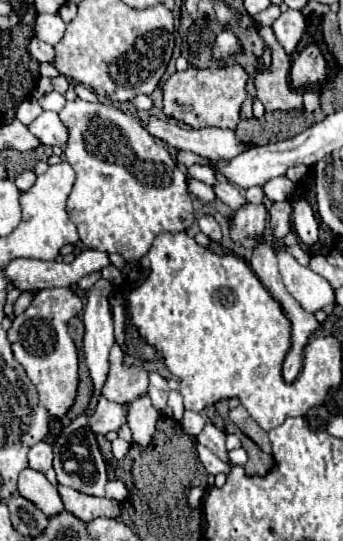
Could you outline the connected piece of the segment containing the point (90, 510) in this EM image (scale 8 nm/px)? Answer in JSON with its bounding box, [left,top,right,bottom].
[58,486,98,518]

